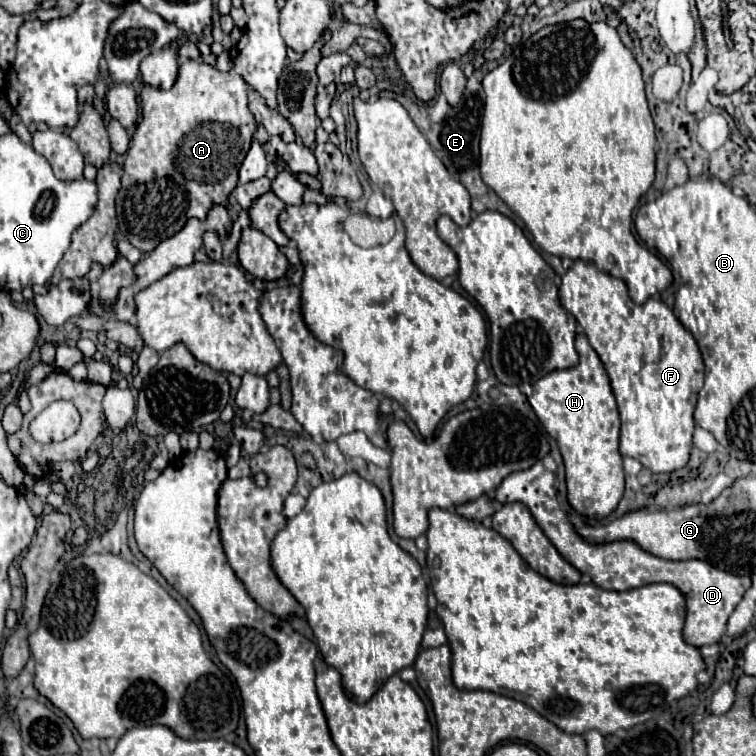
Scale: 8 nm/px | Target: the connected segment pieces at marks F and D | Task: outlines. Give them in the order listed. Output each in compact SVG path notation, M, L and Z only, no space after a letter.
M574 261L574 265L564 273L558 297L562 307L576 317L582 325L590 345L602 359L606 373L610 377L610 385L618 403L622 431L620 431L620 455L634 457L652 473L670 473L688 463L688 455L692 449L692 433L694 433L694 407L698 399L698 391L704 383L704 363L698 351L698 345L688 329L674 317L672 309L668 309L660 299L648 299L642 305L636 305L626 291L626 283L608 273L596 269L590 261Z
M542 461L534 463L532 467L528 467L524 471L510 473L500 483L494 497L498 503L512 503L512 501L524 503L530 509L530 513L534 515L534 519L540 525L540 529L544 531L544 535L554 543L558 553L570 565L574 565L580 573L588 573L592 577L594 585L598 585L602 589L628 591L628 589L634 589L638 585L648 585L648 583L670 583L670 585L678 587L686 599L686 625L684 625L682 635L688 645L702 647L702 645L718 643L726 633L726 621L728 621L730 613L736 609L742 595L752 585L750 577L730 575L726 571L712 567L706 561L660 559L652 553L642 551L632 541L614 541L614 543L604 543L604 545L592 545L592 543L584 541L574 531L574 527L568 523L566 513L560 509L560 503L556 499L556 489L554 489L554 473L544 469Z

